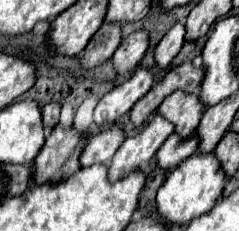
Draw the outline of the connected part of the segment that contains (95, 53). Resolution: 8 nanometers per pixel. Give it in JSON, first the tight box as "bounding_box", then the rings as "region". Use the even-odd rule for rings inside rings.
{"bounding_box":[80,24,120,70],"region":[[[102,24],[80,56],[80,66],[92,70],[104,64],[120,46],[120,24]]]}

